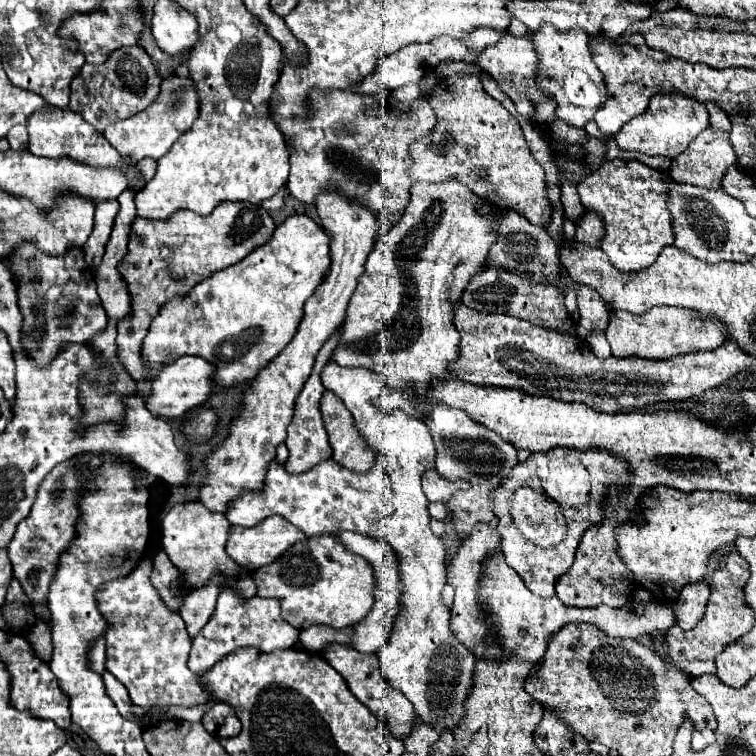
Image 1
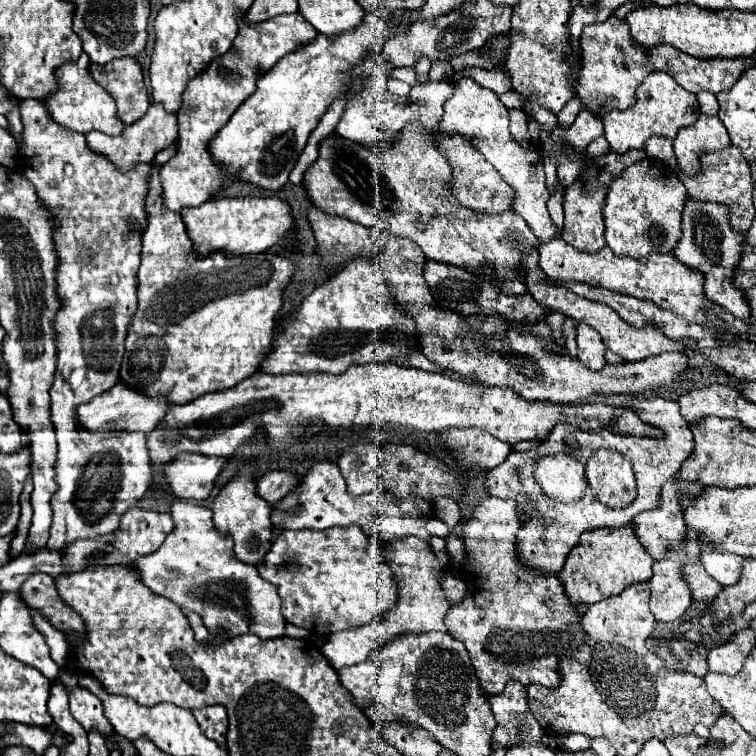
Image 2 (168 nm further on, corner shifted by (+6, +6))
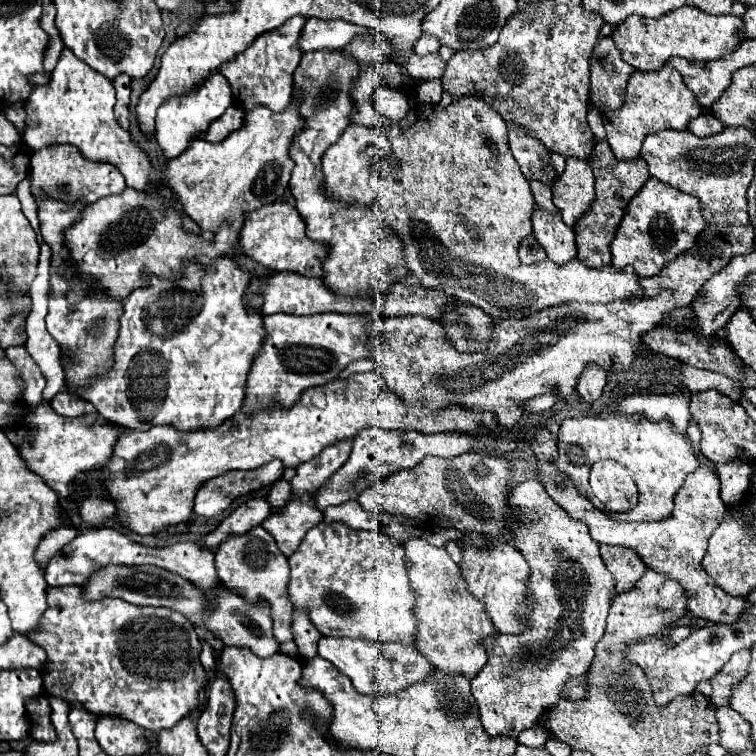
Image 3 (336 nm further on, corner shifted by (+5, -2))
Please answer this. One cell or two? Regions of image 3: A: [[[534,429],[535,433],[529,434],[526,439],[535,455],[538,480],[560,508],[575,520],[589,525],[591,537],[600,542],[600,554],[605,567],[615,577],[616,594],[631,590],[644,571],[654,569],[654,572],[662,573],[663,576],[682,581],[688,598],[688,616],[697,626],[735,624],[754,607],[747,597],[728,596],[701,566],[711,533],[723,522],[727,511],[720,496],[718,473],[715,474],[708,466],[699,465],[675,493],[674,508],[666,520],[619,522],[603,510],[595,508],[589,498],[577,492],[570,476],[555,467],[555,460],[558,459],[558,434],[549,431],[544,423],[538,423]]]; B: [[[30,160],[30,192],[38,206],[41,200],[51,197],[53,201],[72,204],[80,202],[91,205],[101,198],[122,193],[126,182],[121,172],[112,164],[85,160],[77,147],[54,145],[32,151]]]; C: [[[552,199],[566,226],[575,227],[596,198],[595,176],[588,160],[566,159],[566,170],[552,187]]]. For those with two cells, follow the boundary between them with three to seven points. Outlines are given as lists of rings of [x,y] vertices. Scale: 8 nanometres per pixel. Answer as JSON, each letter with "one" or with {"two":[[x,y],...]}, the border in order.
{"A":{"two":[[600,545],[604,543],[630,547],[648,568]]},"B":"one","C":"one"}

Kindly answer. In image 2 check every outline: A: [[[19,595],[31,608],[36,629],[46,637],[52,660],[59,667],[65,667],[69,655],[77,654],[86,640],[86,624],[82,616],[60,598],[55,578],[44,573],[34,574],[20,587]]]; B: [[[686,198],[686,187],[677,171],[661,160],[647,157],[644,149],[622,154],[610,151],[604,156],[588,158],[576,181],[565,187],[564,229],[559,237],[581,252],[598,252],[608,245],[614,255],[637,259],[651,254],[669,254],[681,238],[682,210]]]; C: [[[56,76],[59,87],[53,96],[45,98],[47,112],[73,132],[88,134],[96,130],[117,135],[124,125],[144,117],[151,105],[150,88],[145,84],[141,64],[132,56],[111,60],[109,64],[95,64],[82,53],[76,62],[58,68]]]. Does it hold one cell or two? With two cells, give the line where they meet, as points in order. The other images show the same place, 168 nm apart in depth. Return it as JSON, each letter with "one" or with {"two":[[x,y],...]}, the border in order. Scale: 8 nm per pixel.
{"A":{"two":[[31,611],[37,610],[53,627],[63,634],[69,654]]},"B":{"two":[[646,157],[628,165],[607,186],[601,206],[606,245]]},"C":{"two":[[91,63],[88,66],[89,73],[113,99],[115,113],[125,124]]}}

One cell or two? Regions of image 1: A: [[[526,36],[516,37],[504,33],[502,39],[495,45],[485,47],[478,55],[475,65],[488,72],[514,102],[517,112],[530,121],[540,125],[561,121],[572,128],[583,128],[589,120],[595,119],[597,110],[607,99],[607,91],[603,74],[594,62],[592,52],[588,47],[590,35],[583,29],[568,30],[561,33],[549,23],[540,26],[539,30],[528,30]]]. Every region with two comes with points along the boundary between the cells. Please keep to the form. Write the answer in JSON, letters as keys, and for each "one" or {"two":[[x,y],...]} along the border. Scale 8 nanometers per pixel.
{"A":{"two":[[527,34],[537,57],[537,85],[556,105],[553,120]]}}

